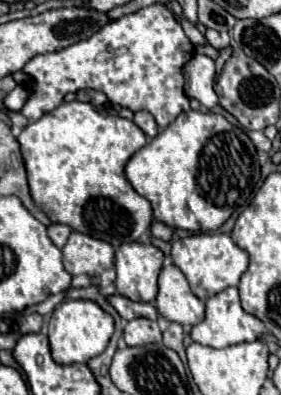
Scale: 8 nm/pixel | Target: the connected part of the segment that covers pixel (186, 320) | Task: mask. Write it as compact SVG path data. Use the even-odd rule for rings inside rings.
M163 267L155 307L161 317L179 325L197 325L205 317L205 303L191 293L185 275L175 267Z

